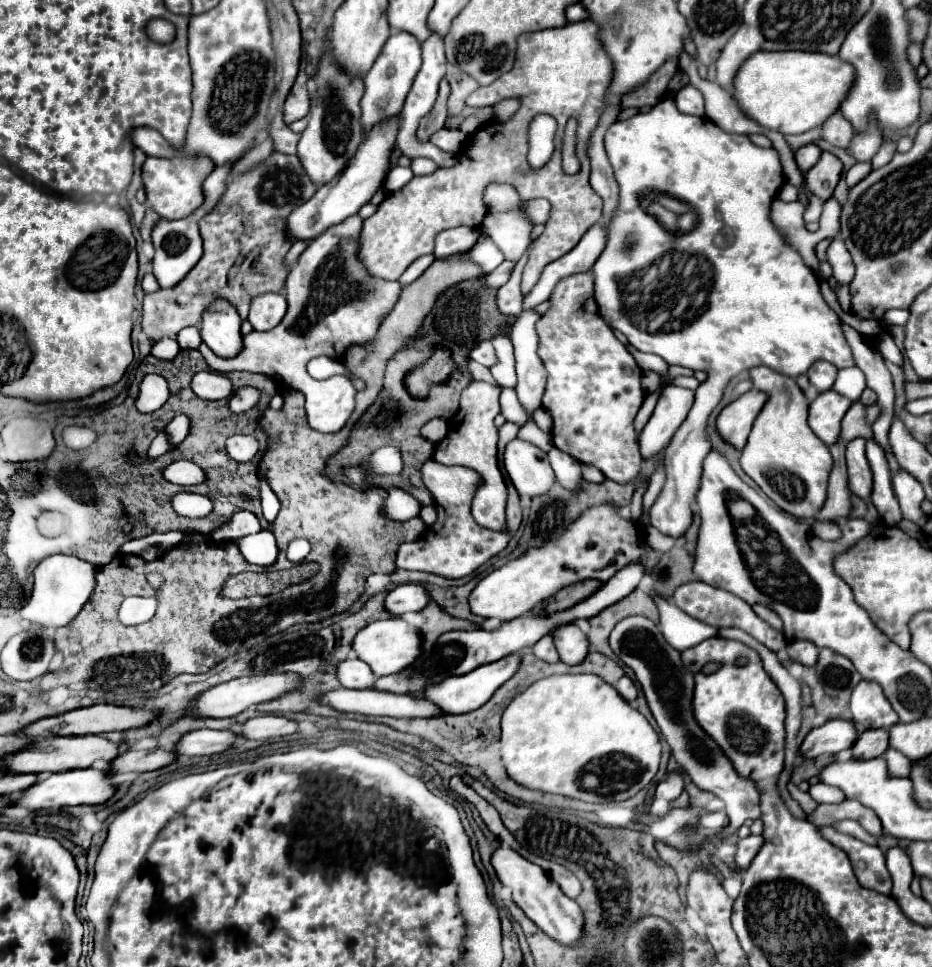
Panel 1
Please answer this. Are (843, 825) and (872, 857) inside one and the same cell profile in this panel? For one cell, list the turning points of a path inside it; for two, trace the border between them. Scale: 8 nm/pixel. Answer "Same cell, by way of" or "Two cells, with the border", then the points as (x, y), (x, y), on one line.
Two cells, with the border (833, 827), (838, 832), (853, 836), (866, 844), (877, 845)

